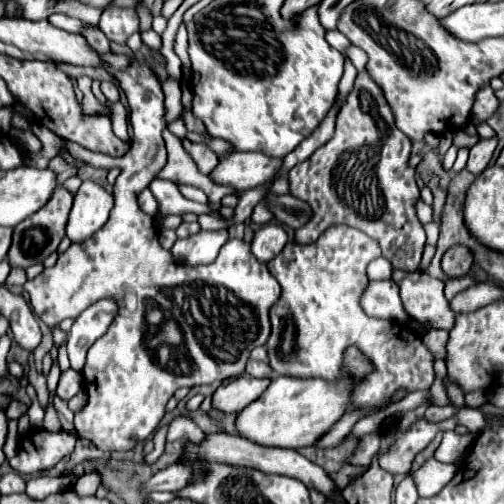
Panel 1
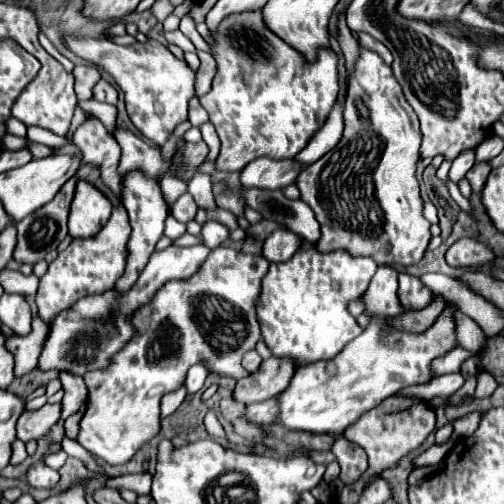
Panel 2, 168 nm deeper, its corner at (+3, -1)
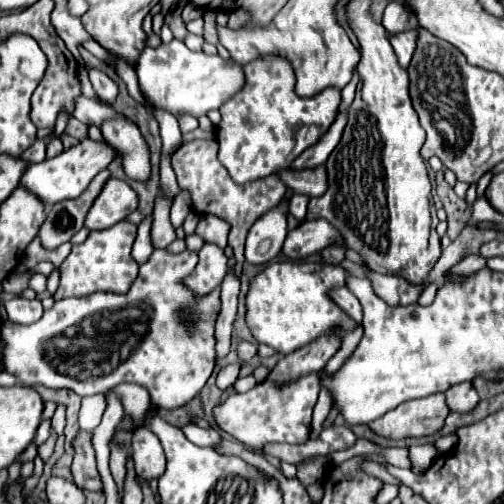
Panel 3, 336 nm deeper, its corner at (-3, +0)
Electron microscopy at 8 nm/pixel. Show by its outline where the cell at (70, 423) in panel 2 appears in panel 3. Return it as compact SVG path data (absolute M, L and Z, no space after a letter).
M79 429L79 435L81 437L73 441L73 449L75 449L73 465L71 465L73 481L79 489L97 493L103 489L103 483L101 483L97 463L95 463L95 449L93 449L91 437L87 437L89 435L87 431Z

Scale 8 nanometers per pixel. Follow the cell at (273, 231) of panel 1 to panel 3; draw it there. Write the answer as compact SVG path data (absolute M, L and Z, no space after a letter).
M325 219L303 221L299 223L299 227L287 233L287 239L283 243L283 255L293 261L299 261L313 253L319 253L321 249L333 243L343 243L343 239L329 221Z

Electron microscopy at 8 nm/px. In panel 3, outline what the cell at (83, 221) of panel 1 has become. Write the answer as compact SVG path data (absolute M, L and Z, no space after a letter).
M111 177L103 185L101 195L97 195L97 199L93 201L85 219L85 227L91 231L113 227L115 223L123 221L135 207L137 207L135 191L125 181Z

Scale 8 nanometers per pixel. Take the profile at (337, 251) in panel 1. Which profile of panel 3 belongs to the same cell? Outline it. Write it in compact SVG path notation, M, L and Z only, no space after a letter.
M277 261L267 265L251 283L247 293L247 325L259 343L273 347L287 355L321 335L335 335L343 339L357 323L329 297L337 287L345 287L349 271L341 265L313 263L313 261Z

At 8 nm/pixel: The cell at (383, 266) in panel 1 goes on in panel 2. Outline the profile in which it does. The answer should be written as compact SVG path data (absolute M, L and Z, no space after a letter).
M379 266L369 288L363 294L365 312L371 314L369 326L351 340L333 360L311 362L299 366L287 390L279 394L281 424L287 430L305 430L319 434L343 434L347 426L359 420L361 414L379 406L385 398L415 384L427 384L435 378L431 364L457 348L455 338L455 304L449 304L433 322L433 332L405 334L387 324L387 318L403 314L397 298L397 272L389 266Z

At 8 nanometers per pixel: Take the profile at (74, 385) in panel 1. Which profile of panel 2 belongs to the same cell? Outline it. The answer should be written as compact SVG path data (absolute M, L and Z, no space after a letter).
M47 404L35 412L23 412L21 420L17 422L17 438L25 444L29 440L39 440L49 432L49 428L59 420L59 416L61 404Z

